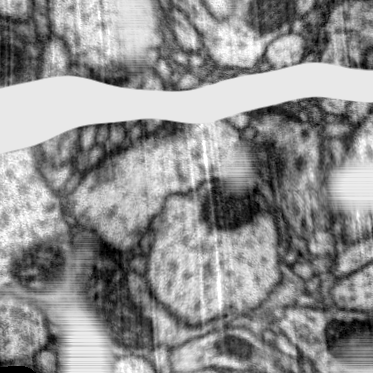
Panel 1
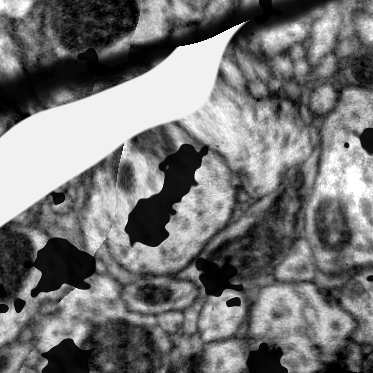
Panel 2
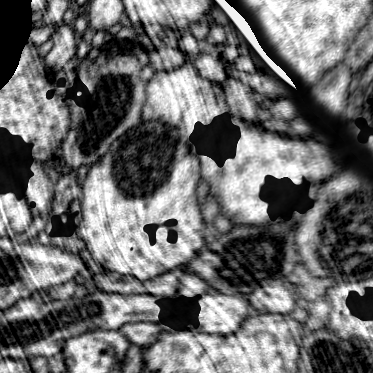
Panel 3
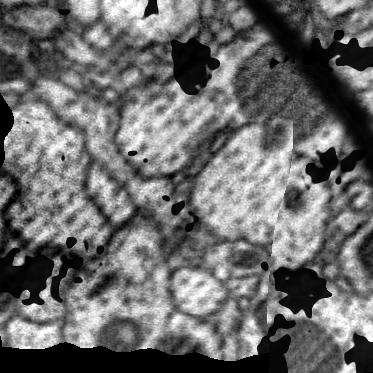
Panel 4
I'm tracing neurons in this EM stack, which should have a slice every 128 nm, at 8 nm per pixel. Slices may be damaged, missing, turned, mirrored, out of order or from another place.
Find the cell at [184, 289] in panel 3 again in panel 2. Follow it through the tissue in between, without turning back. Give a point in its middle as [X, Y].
[190, 315]

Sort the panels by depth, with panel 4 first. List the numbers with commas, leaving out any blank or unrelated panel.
4, 2, 1, 3

